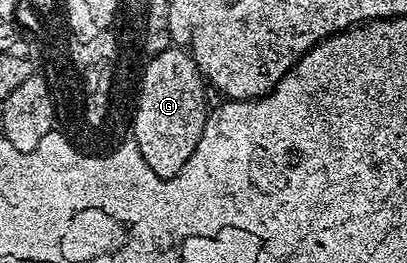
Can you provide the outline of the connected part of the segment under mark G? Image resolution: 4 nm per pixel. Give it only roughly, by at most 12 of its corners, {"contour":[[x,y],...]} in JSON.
{"contour":[[183,47],[142,66],[137,147],[158,177],[185,167],[209,112]]}

